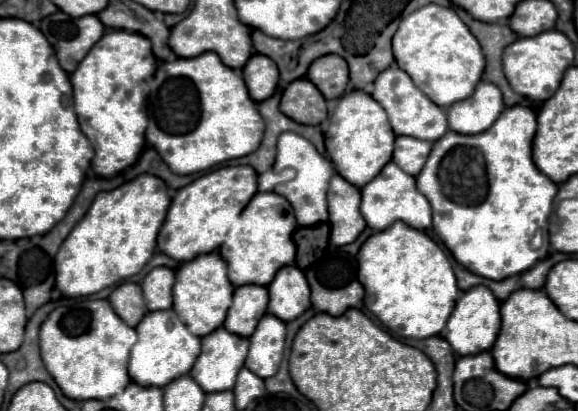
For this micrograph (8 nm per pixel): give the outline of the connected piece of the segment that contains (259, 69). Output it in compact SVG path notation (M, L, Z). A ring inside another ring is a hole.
M255 53L243 67L243 79L247 83L251 97L259 103L271 97L271 93L275 91L279 81L279 71L277 65L267 55Z

